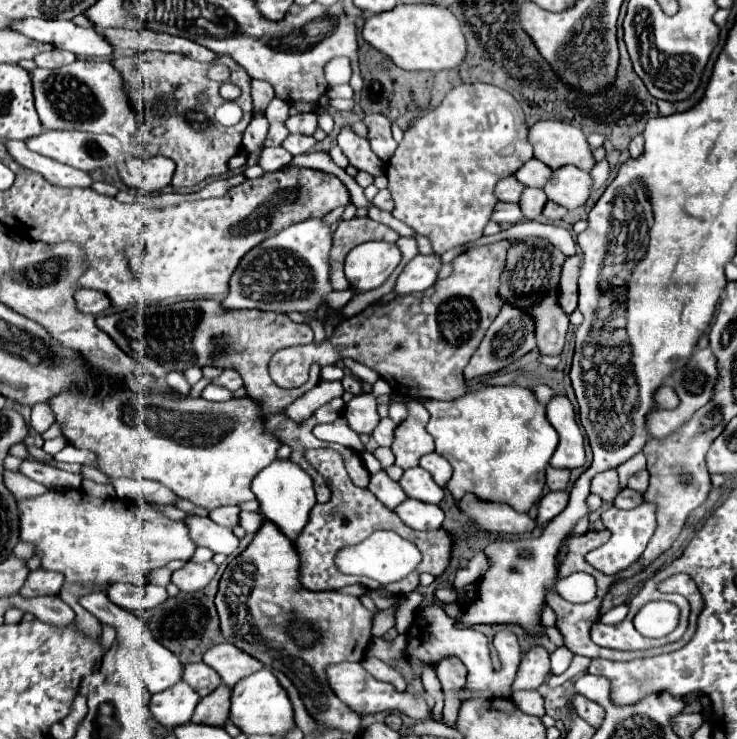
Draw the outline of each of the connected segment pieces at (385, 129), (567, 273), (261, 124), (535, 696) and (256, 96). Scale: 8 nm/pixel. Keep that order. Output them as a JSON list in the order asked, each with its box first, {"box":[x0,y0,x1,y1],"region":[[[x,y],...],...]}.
[{"box":[364,113,398,163],"region":[[[374,113],[374,115],[366,115],[364,123],[370,129],[368,139],[370,139],[372,151],[386,163],[394,155],[394,151],[398,147],[398,143],[392,139],[392,131],[390,131],[392,121],[388,117],[384,117],[384,115]]]},{"box":[560,257,580,315],"region":[[[568,257],[562,267],[562,279],[560,279],[560,305],[566,307],[566,313],[570,315],[578,305],[578,269],[580,269],[580,257]]]},{"box":[242,115,268,153],"region":[[[254,115],[252,123],[248,125],[248,129],[244,133],[244,139],[242,139],[244,149],[248,153],[260,153],[266,135],[268,135],[268,119],[266,119],[266,115]]]},{"box":[510,691,544,717],"region":[[[514,691],[510,697],[520,711],[534,715],[534,717],[544,717],[544,699],[538,691]]]},{"box":[251,79,274,113],"region":[[[252,79],[251,96],[254,99],[254,113],[264,113],[268,103],[274,99],[272,85],[258,79]]]}]

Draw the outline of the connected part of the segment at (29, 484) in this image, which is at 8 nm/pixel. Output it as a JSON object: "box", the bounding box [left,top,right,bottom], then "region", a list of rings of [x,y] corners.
{"box":[4,469,48,499],"region":[[[4,469],[4,483],[16,495],[16,499],[20,499],[20,497],[35,497],[48,491],[42,484],[24,477],[18,471],[8,471],[8,469]]]}

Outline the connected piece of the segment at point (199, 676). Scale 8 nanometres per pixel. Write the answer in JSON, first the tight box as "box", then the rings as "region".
{"box":[184,663,222,697],"region":[[[206,663],[186,665],[184,667],[184,681],[190,683],[192,689],[196,689],[200,697],[212,693],[222,683],[220,675],[212,667],[206,667]]]}

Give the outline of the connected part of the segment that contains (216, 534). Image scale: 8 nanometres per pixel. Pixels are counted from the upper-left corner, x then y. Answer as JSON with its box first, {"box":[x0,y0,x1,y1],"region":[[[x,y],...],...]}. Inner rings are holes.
{"box":[184,515,238,555],"region":[[[186,515],[184,523],[188,527],[190,539],[200,545],[208,547],[214,553],[224,553],[230,555],[238,547],[238,537],[232,533],[232,529],[222,527],[214,523],[210,517],[200,517],[200,515]]]}

